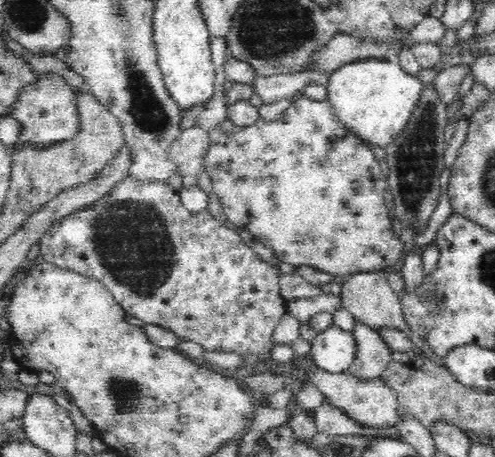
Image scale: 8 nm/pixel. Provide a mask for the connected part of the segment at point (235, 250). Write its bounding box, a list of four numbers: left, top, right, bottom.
[39,174,286,366]

